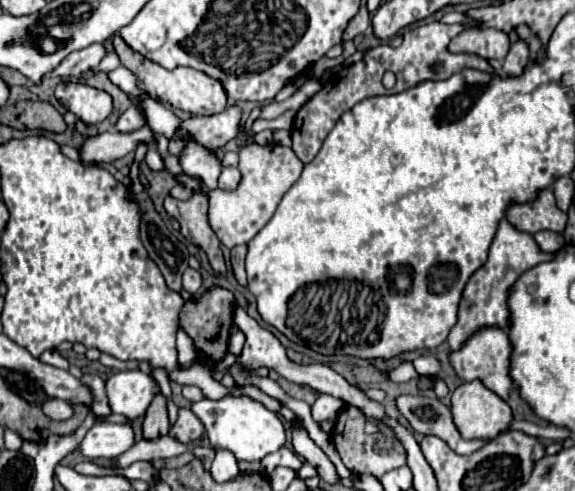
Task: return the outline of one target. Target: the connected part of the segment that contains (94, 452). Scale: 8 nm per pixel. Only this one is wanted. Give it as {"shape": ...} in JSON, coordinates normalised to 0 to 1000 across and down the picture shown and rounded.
{"shape":[[[165,862],[148,894],[141,898],[141,923],[165,935],[200,935],[210,923],[224,919],[235,906],[235,882],[228,866],[197,866],[197,862]]]}

